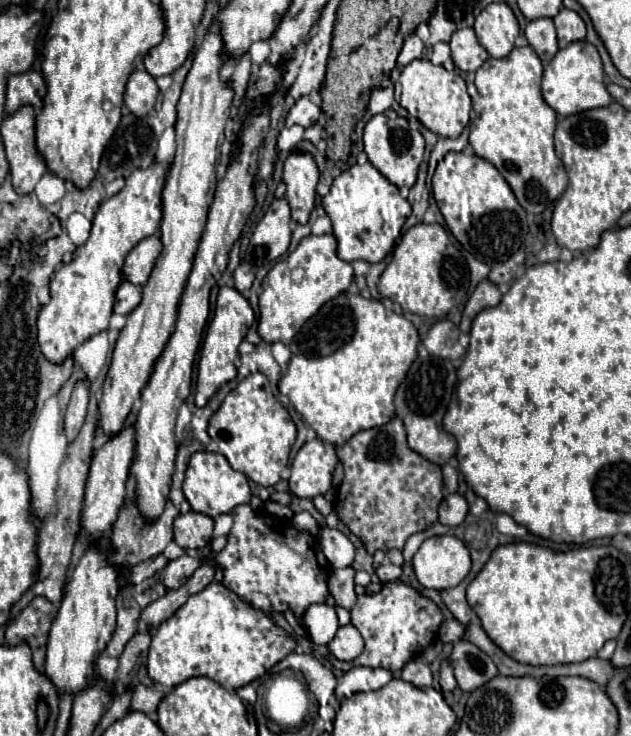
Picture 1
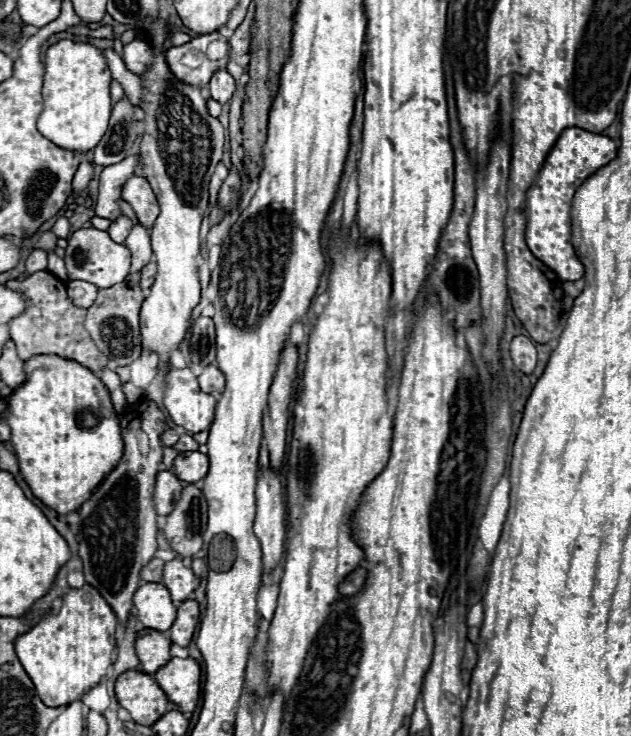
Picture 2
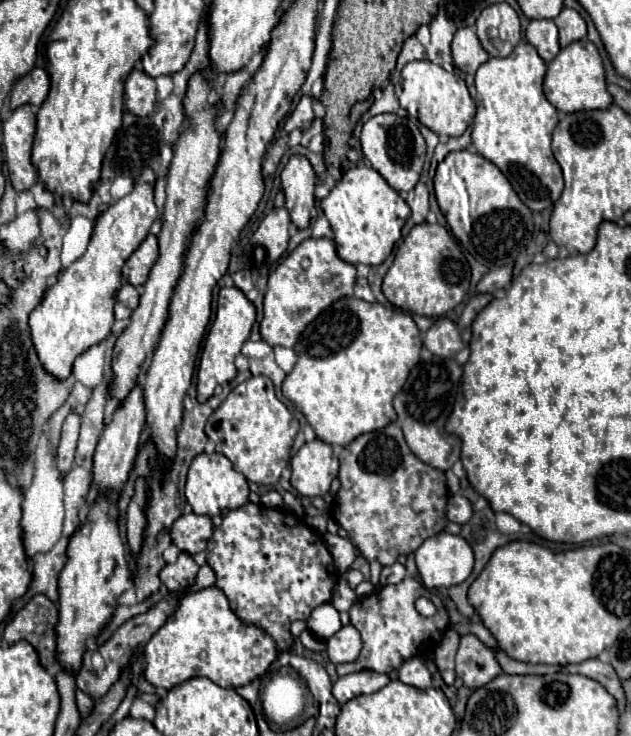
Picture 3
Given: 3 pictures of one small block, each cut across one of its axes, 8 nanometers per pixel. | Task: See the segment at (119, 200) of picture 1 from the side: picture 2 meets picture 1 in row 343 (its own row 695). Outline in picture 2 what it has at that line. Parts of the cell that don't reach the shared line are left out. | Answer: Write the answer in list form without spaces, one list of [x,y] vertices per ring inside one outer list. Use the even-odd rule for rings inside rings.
[[[90,584],[80,590],[70,590],[58,616],[48,614],[30,632],[18,636],[16,654],[36,686],[40,700],[50,706],[68,706],[78,702],[92,684],[100,684],[112,666],[116,614]]]

